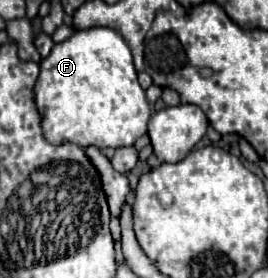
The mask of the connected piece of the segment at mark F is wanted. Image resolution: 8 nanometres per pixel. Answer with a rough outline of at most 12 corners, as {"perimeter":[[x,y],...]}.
{"perimeter":[[75,31],[41,61],[51,145],[125,147],[149,103],[131,49]]}

